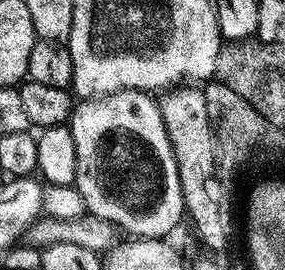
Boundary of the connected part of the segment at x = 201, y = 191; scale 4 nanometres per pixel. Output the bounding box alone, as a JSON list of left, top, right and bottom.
[159,86,233,252]

